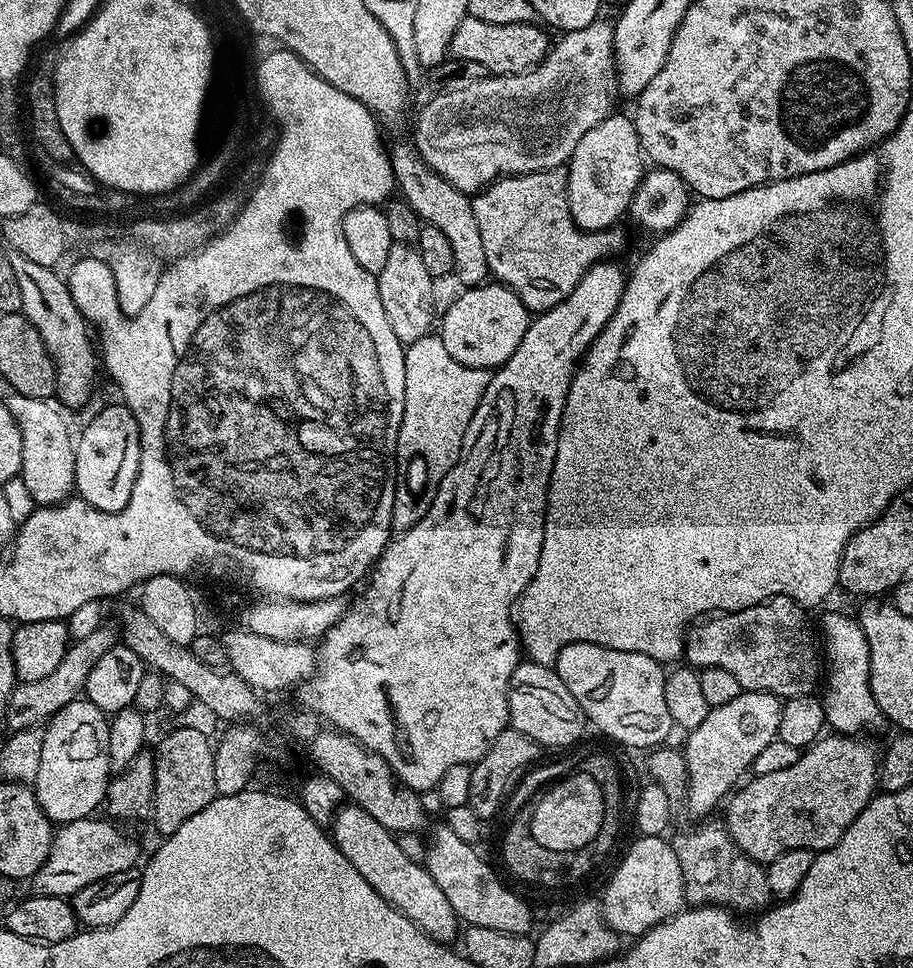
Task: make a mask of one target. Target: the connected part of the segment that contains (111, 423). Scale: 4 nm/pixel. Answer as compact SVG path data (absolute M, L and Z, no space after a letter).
M123 402L108 404L84 429L75 437L74 474L76 475L75 495L86 501L91 508L103 512L121 512L130 502L130 494L134 490L134 482L140 469L140 427L134 414Z

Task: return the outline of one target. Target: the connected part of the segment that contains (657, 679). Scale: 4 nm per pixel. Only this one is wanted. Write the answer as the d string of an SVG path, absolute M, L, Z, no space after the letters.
M574 642L561 650L554 667L558 678L566 682L566 690L570 690L570 694L574 694L574 698L580 703L580 709L584 711L587 723L591 727L593 724L598 731L605 732L610 739L617 740L620 744L629 744L632 748L652 750L663 745L667 741L664 739L674 731L670 709L666 707L664 689L666 668L660 661L646 654L610 650L594 642Z

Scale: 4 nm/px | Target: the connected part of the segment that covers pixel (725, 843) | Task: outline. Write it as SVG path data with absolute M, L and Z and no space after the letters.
M705 819L705 824L688 828L670 840L678 854L678 866L682 866L685 901L692 906L715 906L737 914L765 911L774 900L765 865L749 859L734 843L727 827L712 819Z

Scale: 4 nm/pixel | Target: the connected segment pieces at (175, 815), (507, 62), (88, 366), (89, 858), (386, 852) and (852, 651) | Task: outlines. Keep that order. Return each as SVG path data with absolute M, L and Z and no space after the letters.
M179 726L154 748L156 769L154 770L154 802L152 803L151 823L156 823L160 834L171 834L186 822L186 818L194 818L198 810L210 806L218 793L214 782L213 741L206 734L198 734L198 730L190 730Z
M465 16L454 30L451 55L457 60L482 62L489 74L513 76L515 72L526 72L543 62L550 48L549 33L539 23L495 24L482 22L473 16Z
M13 251L8 252L8 257L22 289L20 312L34 325L38 334L42 334L42 342L56 364L55 399L61 400L68 408L80 408L91 398L92 387L96 384L96 368L98 372L98 352L90 335L90 325L78 306L74 306L65 277L61 273L59 276L55 267L30 262L30 258L22 258L22 254Z
M111 819L75 820L61 824L55 829L46 862L37 870L34 877L35 891L42 896L63 896L70 898L78 890L114 874L131 872L137 866L140 848Z
M349 803L341 807L330 825L332 841L346 854L346 862L386 898L391 908L398 909L403 916L410 918L420 927L421 932L441 942L452 942L461 931L461 921L457 919L454 907L442 894L441 887L431 877L425 865L410 862L405 852L398 846L397 837L382 822L370 818L357 804Z
M844 612L826 613L820 628L822 660L826 665L822 676L822 699L827 727L836 734L863 733L860 732L863 728L872 728L876 720L881 719L878 702L874 702L870 690L870 646L866 634L862 634L862 626L855 615L847 616Z

